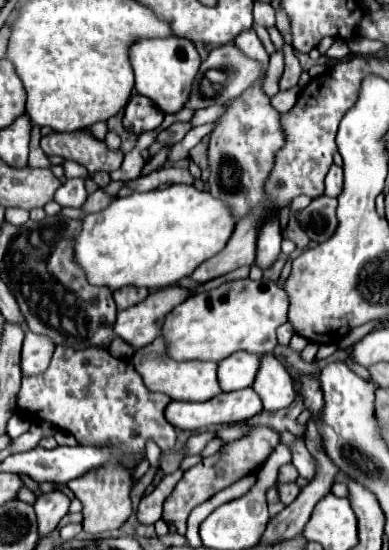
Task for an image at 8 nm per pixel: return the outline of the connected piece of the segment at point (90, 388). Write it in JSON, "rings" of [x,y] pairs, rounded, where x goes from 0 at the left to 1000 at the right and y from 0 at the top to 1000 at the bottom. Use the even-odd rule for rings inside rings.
{"rings":[[[149,627],[134,645],[129,667],[108,682],[57,685],[51,711],[41,715],[41,736],[57,751],[93,758],[103,765],[139,769],[139,776],[185,787],[206,809],[298,809],[319,835],[370,820],[380,798],[396,798],[416,820],[447,813],[452,784],[422,758],[422,744],[437,729],[442,725],[422,715],[380,711],[365,685],[350,678],[344,664],[334,656],[288,649],[267,631],[185,635]]]}

